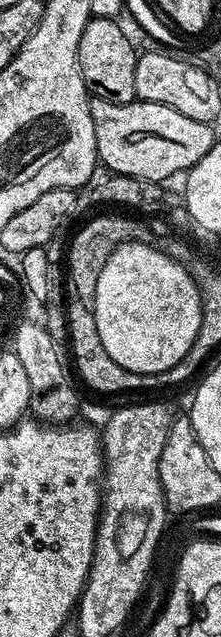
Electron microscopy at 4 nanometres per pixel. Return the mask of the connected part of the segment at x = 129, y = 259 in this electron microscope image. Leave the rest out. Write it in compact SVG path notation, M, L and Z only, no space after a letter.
M122 242L97 276L97 336L129 372L160 374L176 366L193 348L202 315L203 295L193 275L151 242Z

